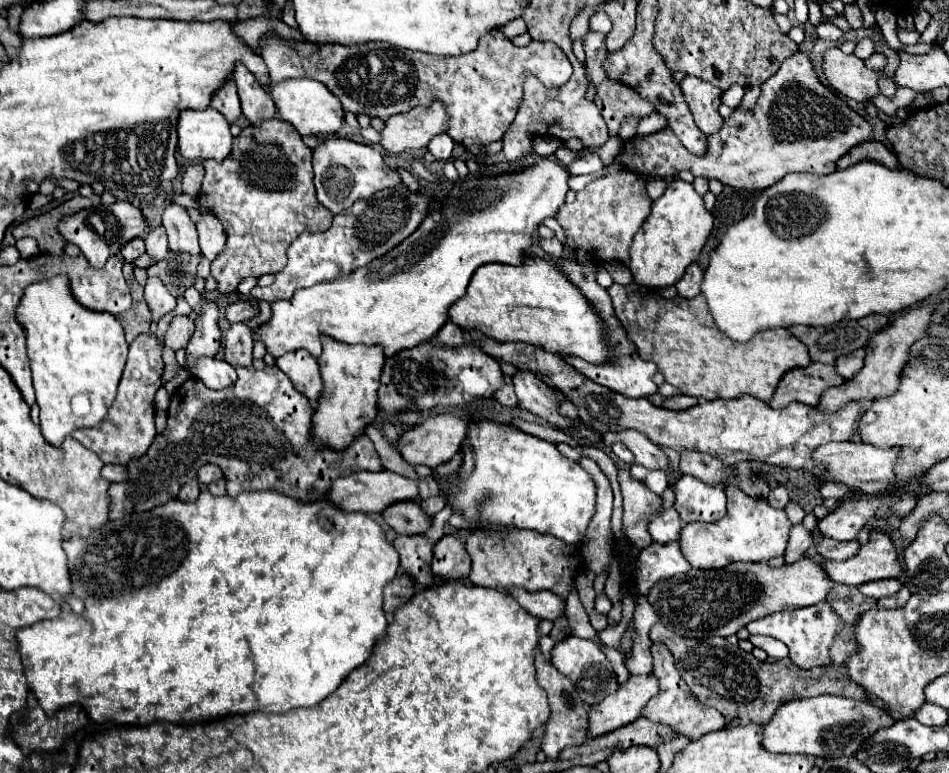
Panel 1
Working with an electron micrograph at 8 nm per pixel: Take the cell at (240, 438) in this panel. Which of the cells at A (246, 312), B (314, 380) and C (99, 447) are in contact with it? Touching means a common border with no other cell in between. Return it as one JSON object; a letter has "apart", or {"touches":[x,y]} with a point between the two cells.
{"A":"apart","B":{"touches":[292,383]},"C":{"touches":[144,453]}}

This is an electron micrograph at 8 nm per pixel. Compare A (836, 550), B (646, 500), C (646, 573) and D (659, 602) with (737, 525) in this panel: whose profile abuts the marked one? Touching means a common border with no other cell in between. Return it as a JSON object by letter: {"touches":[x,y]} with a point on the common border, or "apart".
{"A":"apart","B":"apart","C":{"touches":[684,555]},"D":{"touches":[729,563]}}

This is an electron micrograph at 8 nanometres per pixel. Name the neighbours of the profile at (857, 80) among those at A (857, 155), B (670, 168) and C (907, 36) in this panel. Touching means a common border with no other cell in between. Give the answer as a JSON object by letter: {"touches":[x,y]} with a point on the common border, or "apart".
{"A":"apart","B":{"touches":[838,93]},"C":"apart"}

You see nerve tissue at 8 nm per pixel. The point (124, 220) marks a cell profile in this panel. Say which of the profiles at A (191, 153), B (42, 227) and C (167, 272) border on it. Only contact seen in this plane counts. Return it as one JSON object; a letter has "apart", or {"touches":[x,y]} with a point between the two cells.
{"A":"apart","B":{"touches":[67,216]},"C":"apart"}

